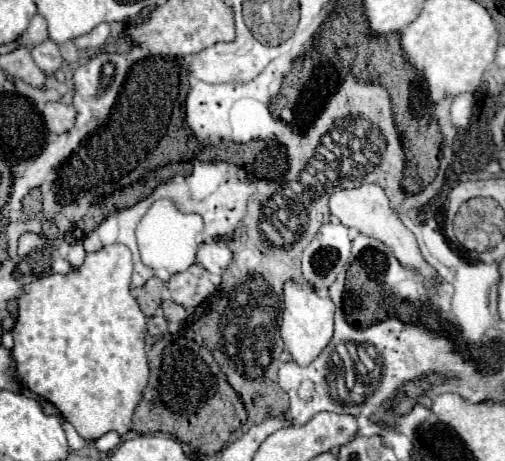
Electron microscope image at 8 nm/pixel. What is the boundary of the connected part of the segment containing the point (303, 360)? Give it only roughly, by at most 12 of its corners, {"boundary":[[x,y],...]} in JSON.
{"boundary":[[286,283],[280,335],[300,367],[332,339],[334,303]]}

